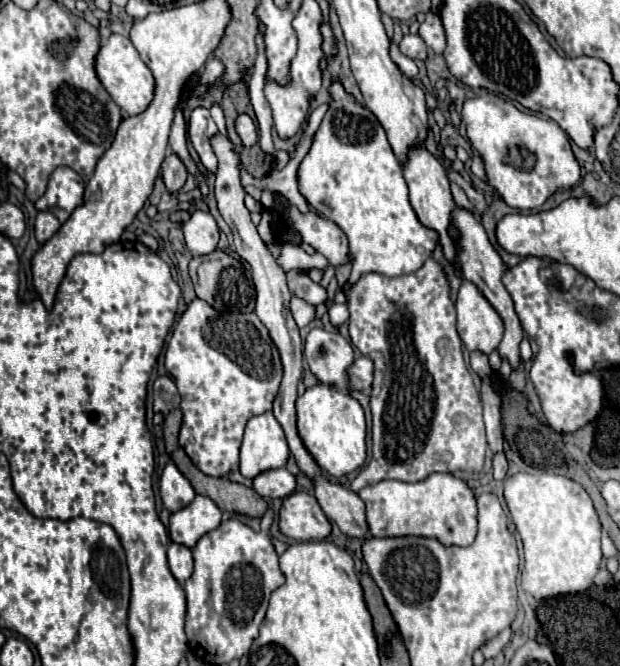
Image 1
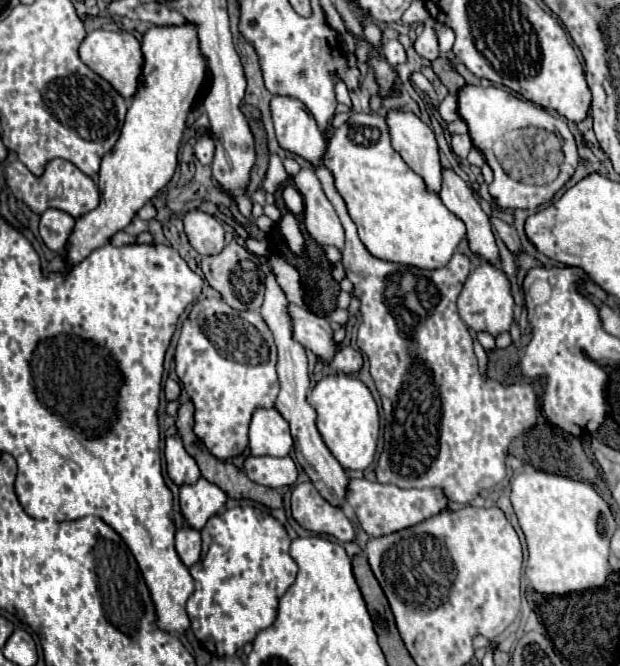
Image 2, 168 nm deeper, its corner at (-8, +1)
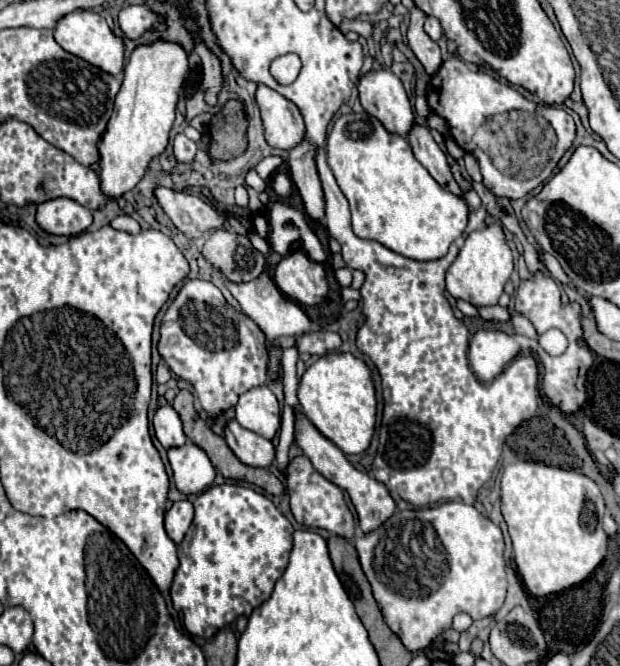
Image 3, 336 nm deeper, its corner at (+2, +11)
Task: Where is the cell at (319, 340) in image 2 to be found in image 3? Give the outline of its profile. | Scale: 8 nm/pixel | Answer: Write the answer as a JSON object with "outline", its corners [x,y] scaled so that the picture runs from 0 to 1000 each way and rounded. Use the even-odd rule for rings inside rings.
{"outline":[[[419,411],[413,420],[403,420],[394,426],[374,426],[365,417],[358,420],[368,429],[371,441],[384,450],[390,468],[419,489],[419,495],[429,502],[432,511],[442,511],[452,505],[481,505],[487,498],[497,498],[500,492],[497,474],[487,468],[487,462],[474,450],[465,450],[465,444],[452,438],[452,432],[442,426],[442,420],[432,411]]]}

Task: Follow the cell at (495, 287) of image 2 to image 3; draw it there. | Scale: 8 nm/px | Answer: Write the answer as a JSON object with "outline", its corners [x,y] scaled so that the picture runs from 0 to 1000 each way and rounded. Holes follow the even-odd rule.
{"outline":[[[784,336],[774,345],[765,345],[752,354],[748,369],[742,372],[735,390],[723,402],[719,411],[719,435],[729,447],[752,450],[765,459],[787,459],[800,456],[816,420],[826,411],[826,375],[816,366],[813,345],[806,336]]]}

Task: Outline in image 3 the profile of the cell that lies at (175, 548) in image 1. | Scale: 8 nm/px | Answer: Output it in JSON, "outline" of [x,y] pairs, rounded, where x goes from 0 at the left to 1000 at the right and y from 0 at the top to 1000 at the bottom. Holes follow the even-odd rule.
{"outline":[[[306,751],[281,754],[277,763],[268,769],[265,790],[268,790],[271,805],[274,805],[284,817],[294,814],[300,796],[303,796],[306,787],[310,787],[310,778],[313,778],[313,763],[310,763],[310,754],[306,754]]]}

